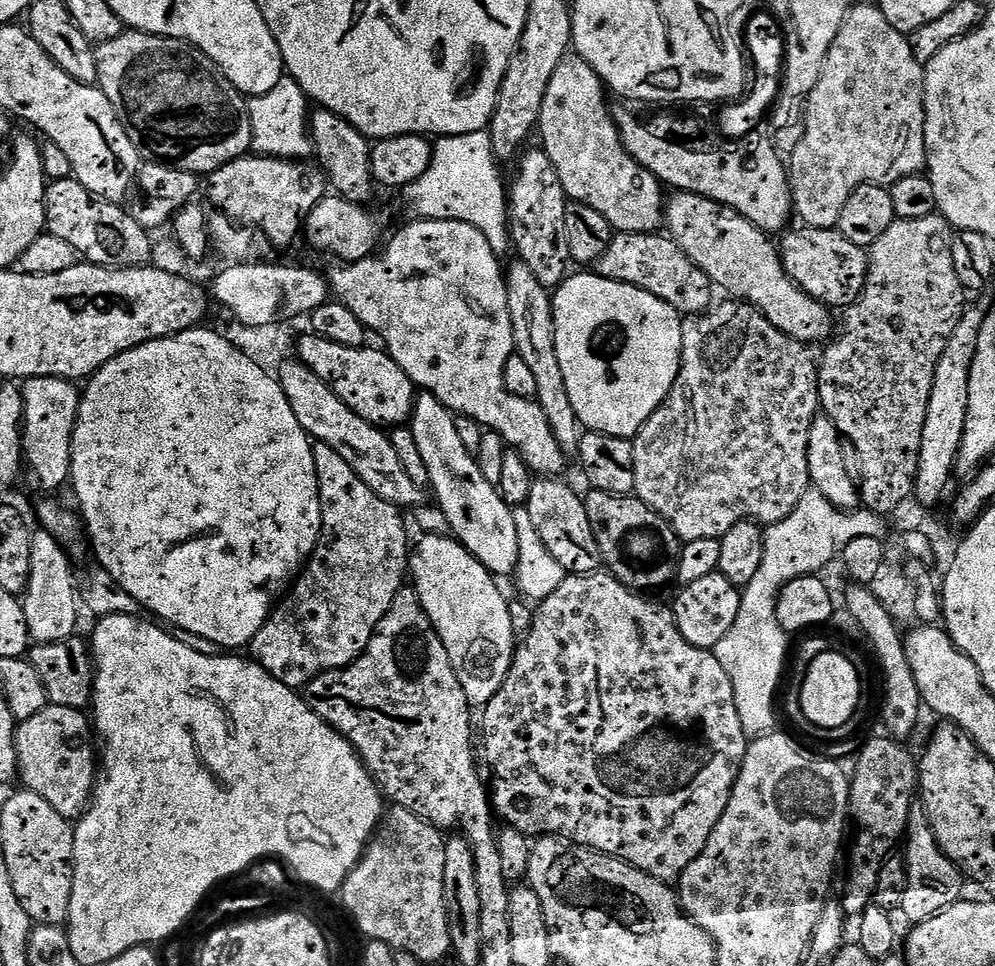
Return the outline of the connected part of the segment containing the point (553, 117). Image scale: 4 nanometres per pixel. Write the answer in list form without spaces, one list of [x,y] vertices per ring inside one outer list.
[[[577,54],[565,56],[542,102],[538,125],[542,151],[554,162],[569,201],[598,210],[616,232],[659,233],[666,220],[665,185],[626,150],[604,92],[604,81],[584,59]]]

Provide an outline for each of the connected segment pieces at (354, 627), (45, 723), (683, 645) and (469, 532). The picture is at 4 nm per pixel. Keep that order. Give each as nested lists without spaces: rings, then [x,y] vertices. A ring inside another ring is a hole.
[[[319,442],[313,443],[312,450],[320,487],[320,540],[305,563],[302,575],[291,589],[292,604],[277,603],[272,615],[264,623],[262,630],[258,630],[250,645],[251,659],[262,665],[271,676],[278,678],[278,682],[297,690],[307,689],[308,683],[324,672],[350,666],[367,650],[378,622],[382,622],[394,598],[405,587],[406,577],[410,572],[410,544],[408,548],[408,528],[404,525],[403,516],[405,513],[380,498],[344,461],[338,450]]]
[[[51,703],[32,718],[19,721],[16,729],[16,765],[19,779],[24,779],[23,787],[46,798],[46,802],[50,802],[50,806],[54,806],[54,810],[69,822],[79,821],[88,811],[98,783],[98,752],[92,749],[92,736],[94,740],[93,725],[83,711]]]
[[[607,570],[592,572],[588,576],[565,575],[562,586],[558,586],[554,594],[535,605],[536,617],[532,620],[532,629],[525,640],[523,637],[519,641],[510,674],[502,689],[504,728],[496,728],[489,734],[486,760],[500,760],[500,756],[520,756],[520,784],[544,784],[540,776],[536,776],[536,780],[532,780],[532,776],[524,776],[524,768],[536,768],[536,764],[540,764],[540,760],[532,760],[532,756],[540,756],[540,748],[548,752],[548,748],[552,748],[552,736],[560,736],[560,744],[568,744],[570,748],[570,732],[564,732],[564,724],[570,728],[572,722],[580,722],[576,728],[588,728],[584,722],[596,720],[592,728],[604,728],[604,736],[608,736],[608,740],[596,740],[596,748],[570,748],[570,762],[578,762],[578,792],[574,792],[574,808],[560,808],[560,838],[582,848],[590,848],[593,852],[616,856],[659,880],[676,882],[686,866],[690,866],[690,862],[702,854],[714,826],[718,826],[718,818],[722,818],[730,802],[730,794],[740,773],[750,737],[738,714],[730,674],[722,670],[722,662],[718,662],[715,651],[686,642],[686,638],[682,638],[682,630],[678,630],[671,607],[667,603],[659,604],[648,598],[626,587]]]
[[[421,393],[413,408],[410,429],[418,451],[428,468],[431,490],[436,491],[435,503],[440,507],[452,527],[453,537],[492,575],[511,577],[520,561],[517,515],[494,485],[482,474],[477,457],[468,449],[457,426],[457,417],[433,395]]]

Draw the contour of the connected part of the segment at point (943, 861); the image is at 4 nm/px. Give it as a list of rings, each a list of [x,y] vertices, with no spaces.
[[[907,830],[906,844],[908,846],[902,852],[904,866],[907,869],[908,881],[905,886],[904,902],[902,905],[902,913],[908,920],[912,920],[913,925],[926,922],[930,918],[934,918],[938,914],[948,911],[955,904],[961,903],[964,892],[964,884],[966,885],[965,877],[962,875],[961,869],[957,868],[956,864],[940,849],[938,838],[934,834],[934,830]]]

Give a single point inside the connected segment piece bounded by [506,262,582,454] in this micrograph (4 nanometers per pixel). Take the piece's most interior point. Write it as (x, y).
(530, 304)

